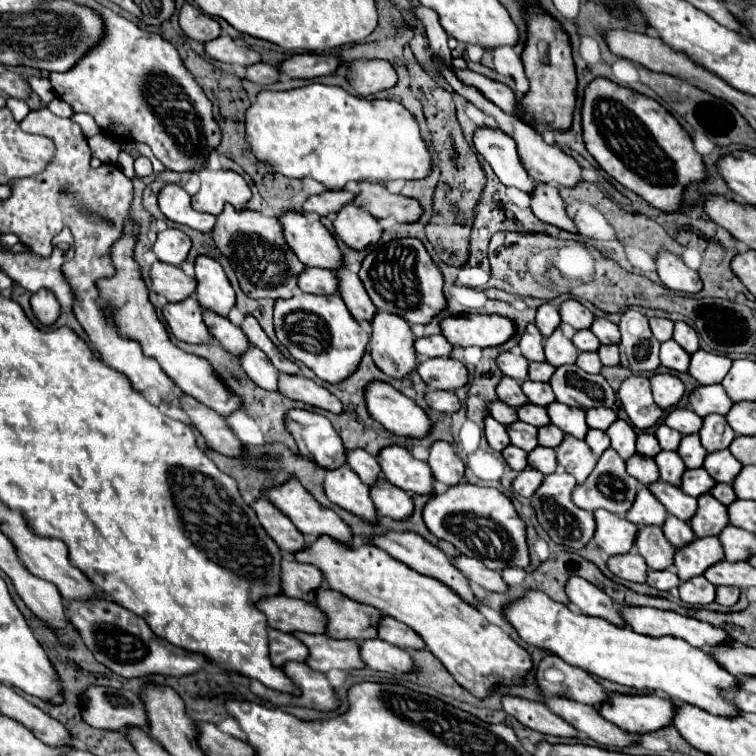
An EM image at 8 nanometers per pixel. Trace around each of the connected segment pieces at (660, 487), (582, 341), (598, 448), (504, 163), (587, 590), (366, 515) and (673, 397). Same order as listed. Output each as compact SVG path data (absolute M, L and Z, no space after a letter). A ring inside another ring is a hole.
M662 481L652 483L648 489L658 497L658 501L668 509L670 515L688 523L688 519L692 519L692 515L696 513L698 501L692 499L690 495L686 495L682 489L676 489L676 487L662 483Z
M590 329L576 331L572 343L574 343L580 351L598 351L598 347L600 347L600 341L596 339L596 335L594 335Z
M590 429L590 431L588 431L586 443L588 443L588 447L592 449L592 453L594 453L596 457L600 457L600 455L610 447L608 435L606 435L604 431L596 431L596 429Z
M480 127L474 133L474 145L476 151L490 163L490 167L494 167L494 173L506 187L516 187L526 195L532 195L534 181L526 173L512 137L498 129Z
M572 577L566 583L566 593L572 605L576 605L582 613L590 617L600 617L612 621L614 625L626 625L624 617L620 615L620 607L598 587L588 583L582 577Z
M348 465L326 471L324 491L334 505L346 509L370 525L378 523L378 511L376 505L372 505L370 487L364 487L360 477Z
M656 373L656 375L650 377L650 381L652 381L654 401L664 411L674 409L680 403L680 399L684 397L684 393L686 393L682 381L678 377L674 377L674 375L668 375L668 373Z

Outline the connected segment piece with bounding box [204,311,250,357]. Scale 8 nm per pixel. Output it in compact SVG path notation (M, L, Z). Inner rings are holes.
M204 311L204 323L230 355L240 357L250 347L248 337L238 327L234 327L228 319L224 319L212 311Z

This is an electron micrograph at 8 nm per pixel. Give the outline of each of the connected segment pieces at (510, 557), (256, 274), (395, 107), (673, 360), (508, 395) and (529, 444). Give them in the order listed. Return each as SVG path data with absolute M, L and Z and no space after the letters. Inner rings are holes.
M460 483L442 495L432 495L424 507L424 523L432 535L452 543L462 555L480 559L494 571L506 567L526 569L530 565L526 523L516 513L512 501L498 489Z
M226 205L216 219L212 239L234 267L242 291L252 299L290 299L298 289L298 275L304 271L304 265L288 247L282 229L276 217L250 209L236 211L232 205Z
M314 83L292 91L260 91L252 107L246 111L246 139L254 149L254 155L272 165L278 173L292 179L316 179L330 191L344 189L350 181L410 181L426 179L432 173L432 155L422 139L418 121L402 103L392 99L370 101L352 95L342 87Z
M670 339L668 343L662 343L662 347L660 347L660 361L666 369L678 371L678 373L688 373L690 355L674 339Z
M502 377L502 381L496 387L496 393L498 393L502 403L508 403L510 407L516 407L516 409L530 403L528 397L524 395L520 383L516 379L510 379L510 377Z
M516 421L516 423L508 425L506 429L508 429L512 445L516 445L524 451L534 451L538 447L538 429L536 427L530 427L528 423Z

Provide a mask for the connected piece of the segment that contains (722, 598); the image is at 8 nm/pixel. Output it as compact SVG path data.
M718 587L716 591L716 601L720 605L726 605L726 607L732 607L740 597L740 589L736 587Z

